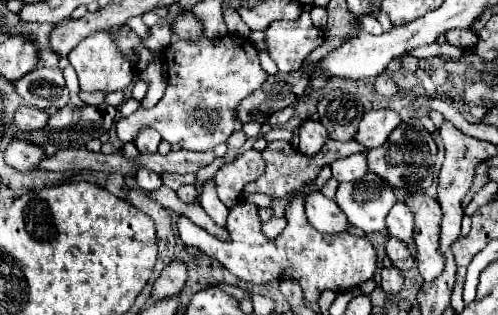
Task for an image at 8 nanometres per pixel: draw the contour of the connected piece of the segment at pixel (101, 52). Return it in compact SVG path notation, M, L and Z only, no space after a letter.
M95 32L81 40L73 52L69 52L69 62L75 68L79 80L81 80L81 90L93 92L93 90L103 90L103 92L115 92L123 90L131 84L133 80L133 68L129 68L129 60L123 60L123 56L113 48L113 42L109 40L109 32Z

